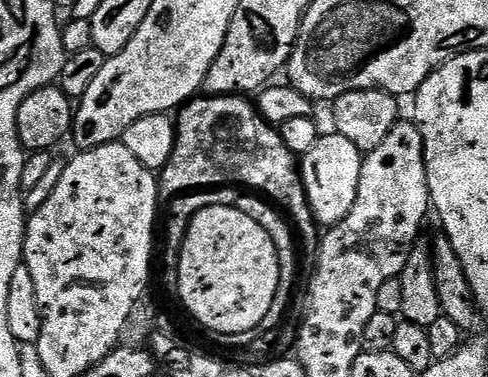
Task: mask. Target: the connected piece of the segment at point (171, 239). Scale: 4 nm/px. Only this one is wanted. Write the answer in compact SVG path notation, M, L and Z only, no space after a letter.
M219 186L214 189L215 192L210 196L209 193L203 192L204 190L187 190L182 194L176 195L175 200L171 204L171 209L167 212L167 233L162 233L161 244L163 248L163 268L167 272L174 273L177 268L177 253L181 243L181 230L186 229L187 225L197 213L203 208L207 208L212 204L220 204L221 206L234 206L249 210L253 222L257 222L265 230L265 234L269 234L269 238L273 238L273 246L277 250L277 258L279 259L279 283L280 285L287 286L295 280L295 252L297 256L297 240L293 235L293 228L290 223L285 219L284 213L279 212L275 208L270 208L269 205L263 204L262 195L252 194L247 190L236 190L231 186Z

